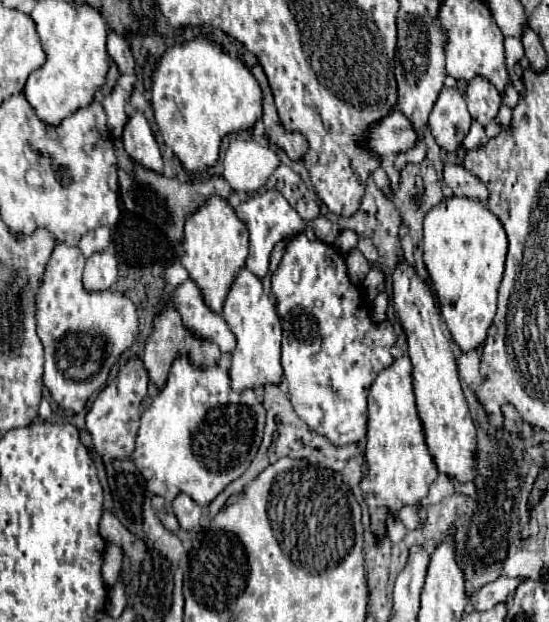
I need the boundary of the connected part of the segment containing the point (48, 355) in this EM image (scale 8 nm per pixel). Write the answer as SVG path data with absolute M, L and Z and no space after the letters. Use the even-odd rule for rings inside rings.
M57 243L37 295L35 315L45 347L45 387L61 409L73 413L83 411L89 397L105 385L111 367L139 333L137 309L131 299L113 291L87 293L82 283L84 267L85 257L77 247Z

